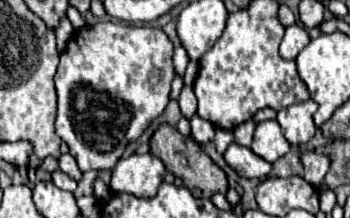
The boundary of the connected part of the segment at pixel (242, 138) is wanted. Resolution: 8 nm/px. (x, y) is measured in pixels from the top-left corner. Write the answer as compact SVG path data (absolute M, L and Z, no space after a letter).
M253 120L243 122L241 126L237 126L237 128L233 130L233 132L235 132L235 142L241 144L241 146L251 146L253 130L255 130L255 122L253 122Z

